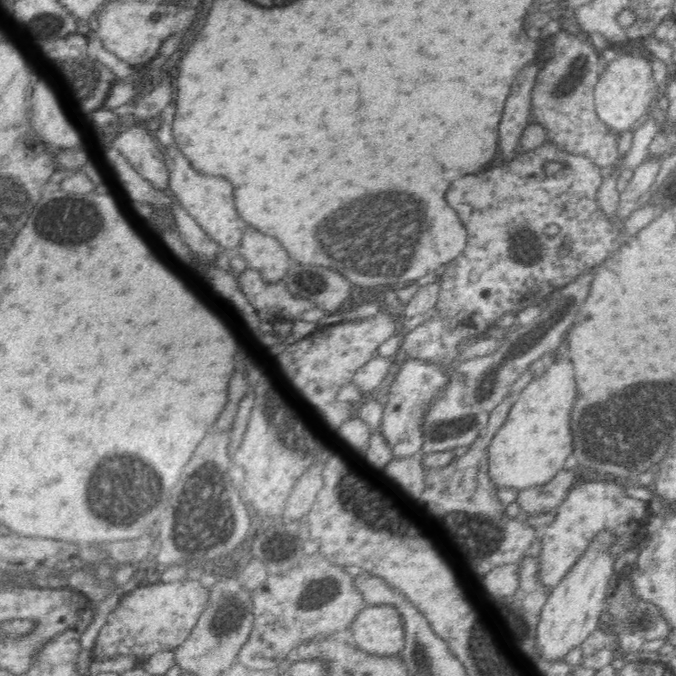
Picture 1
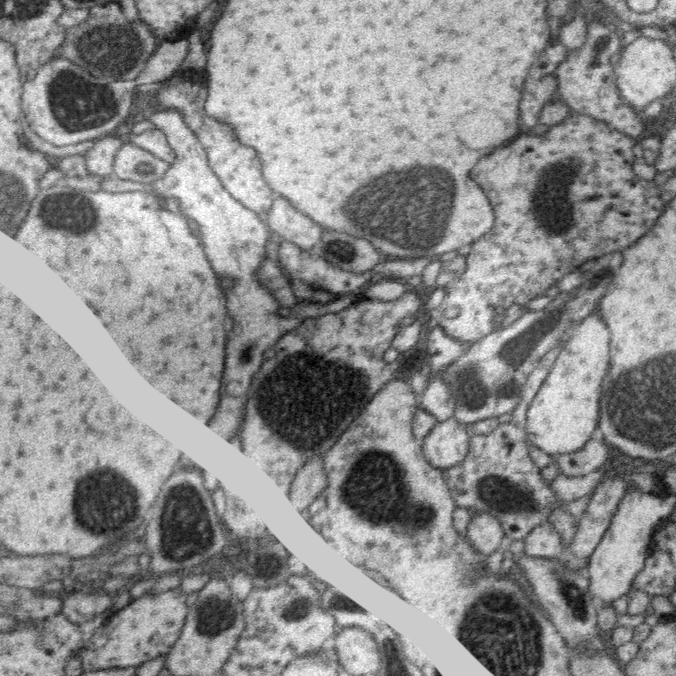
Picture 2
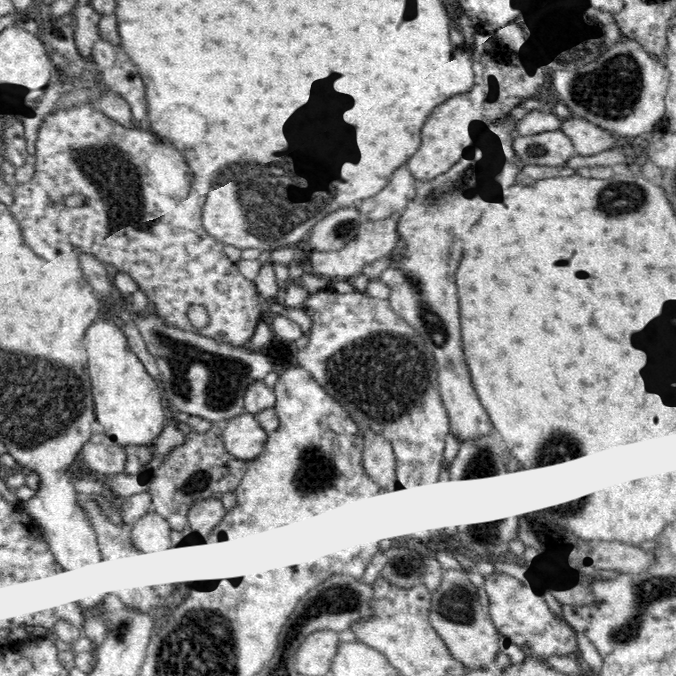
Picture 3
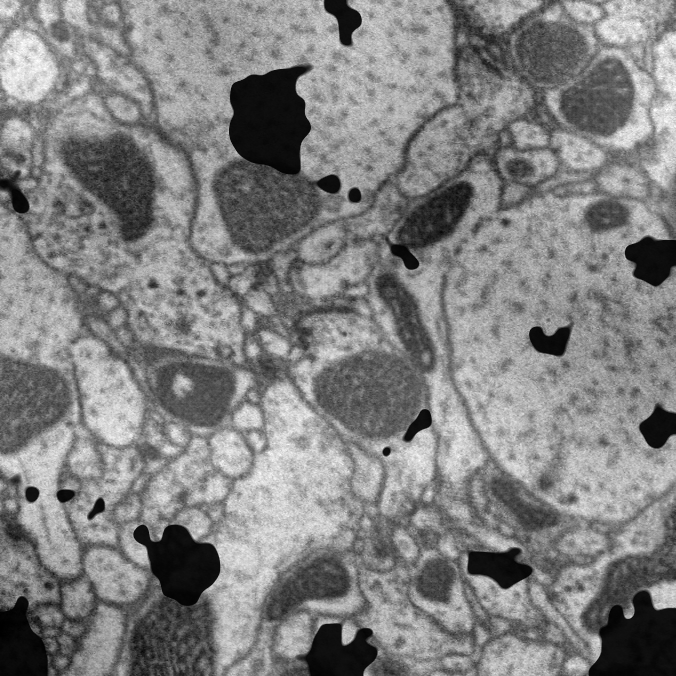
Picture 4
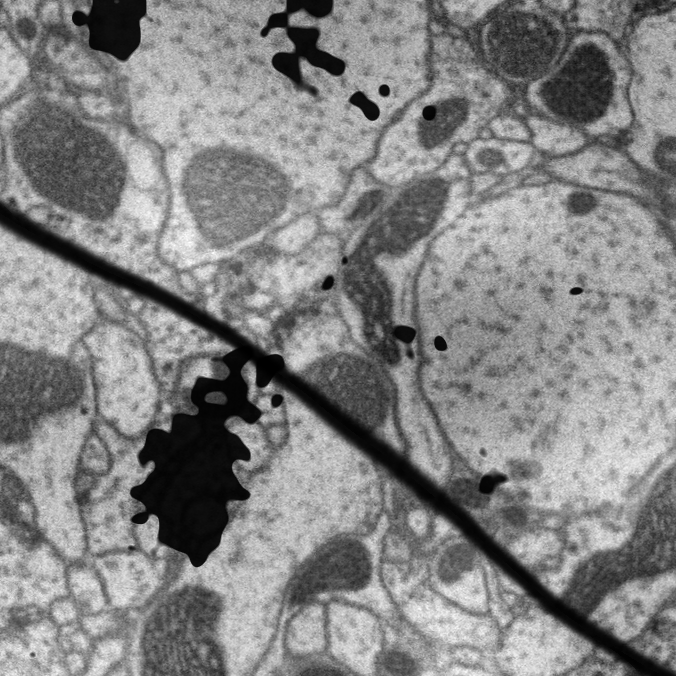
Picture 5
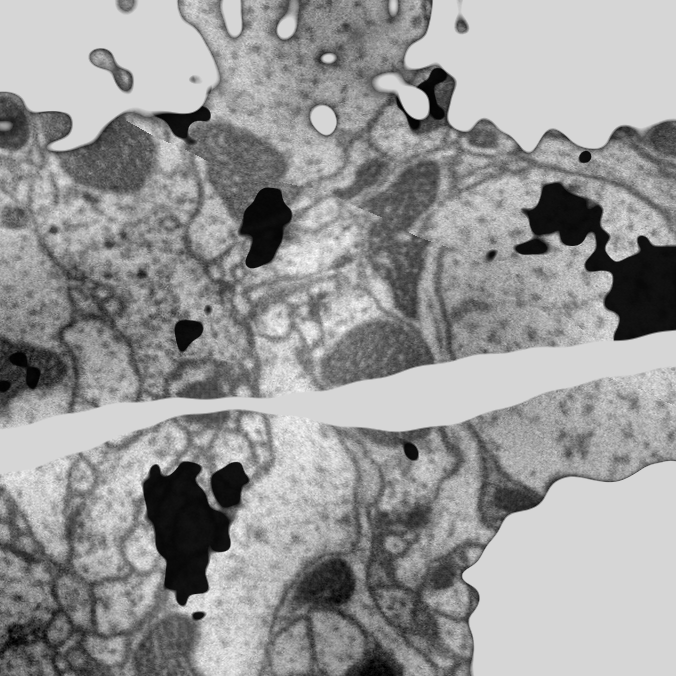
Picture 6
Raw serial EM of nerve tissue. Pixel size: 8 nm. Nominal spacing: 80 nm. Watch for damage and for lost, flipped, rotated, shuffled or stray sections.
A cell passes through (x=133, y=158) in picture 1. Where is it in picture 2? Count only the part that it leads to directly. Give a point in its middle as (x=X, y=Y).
(x=233, y=239)

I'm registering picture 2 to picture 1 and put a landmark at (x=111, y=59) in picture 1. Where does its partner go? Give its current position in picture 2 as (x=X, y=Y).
(x=139, y=35)

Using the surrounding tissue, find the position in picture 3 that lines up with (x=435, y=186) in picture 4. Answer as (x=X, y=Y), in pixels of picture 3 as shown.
(x=441, y=160)

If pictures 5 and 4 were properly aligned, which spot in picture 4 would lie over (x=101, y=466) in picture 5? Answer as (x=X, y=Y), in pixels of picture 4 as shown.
(x=81, y=465)

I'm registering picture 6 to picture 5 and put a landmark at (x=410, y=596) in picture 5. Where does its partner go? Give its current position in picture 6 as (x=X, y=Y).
(x=401, y=613)

